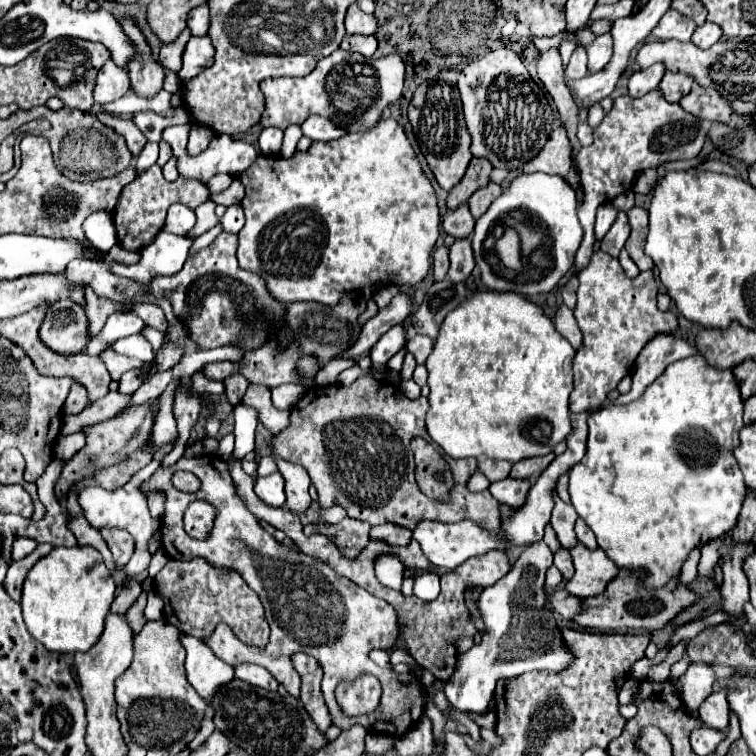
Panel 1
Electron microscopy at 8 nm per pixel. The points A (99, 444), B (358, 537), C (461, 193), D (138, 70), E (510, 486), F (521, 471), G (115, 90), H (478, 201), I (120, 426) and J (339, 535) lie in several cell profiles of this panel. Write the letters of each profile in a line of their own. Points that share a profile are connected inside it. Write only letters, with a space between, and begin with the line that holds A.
A I
B J
C
D
E
F
G
H

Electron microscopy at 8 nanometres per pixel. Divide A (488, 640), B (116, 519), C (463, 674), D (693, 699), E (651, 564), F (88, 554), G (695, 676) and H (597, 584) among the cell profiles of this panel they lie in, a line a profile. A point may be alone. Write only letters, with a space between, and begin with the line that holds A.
A C
B
D G
E
F
H

